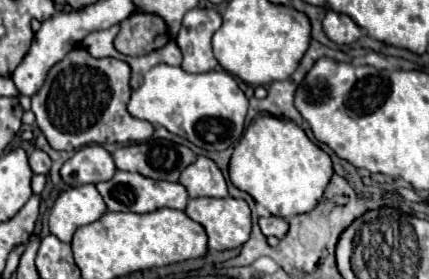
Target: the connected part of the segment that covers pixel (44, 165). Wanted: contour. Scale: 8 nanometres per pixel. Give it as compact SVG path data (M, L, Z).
M33 150L29 154L29 166L35 174L47 174L51 168L51 158L43 150Z

